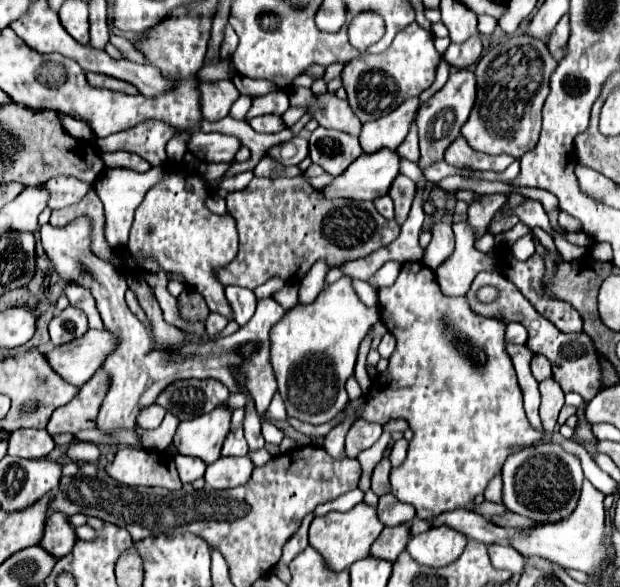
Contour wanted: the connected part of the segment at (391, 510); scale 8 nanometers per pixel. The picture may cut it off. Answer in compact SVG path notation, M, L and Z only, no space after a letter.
M384 494L378 502L378 518L384 526L410 524L416 516L416 510L410 504L398 502L392 494Z

